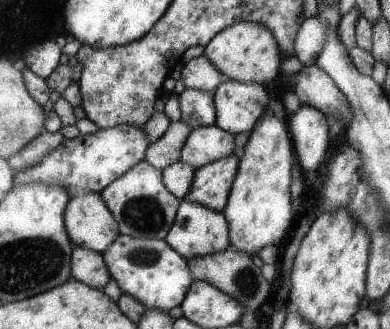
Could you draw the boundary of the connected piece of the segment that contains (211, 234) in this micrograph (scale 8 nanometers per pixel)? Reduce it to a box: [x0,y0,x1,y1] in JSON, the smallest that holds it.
[164,199,229,260]

